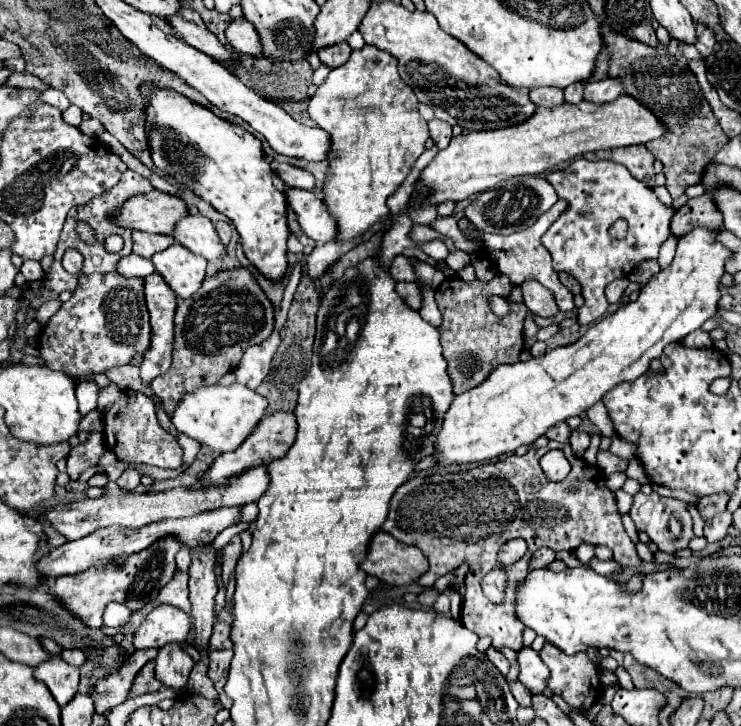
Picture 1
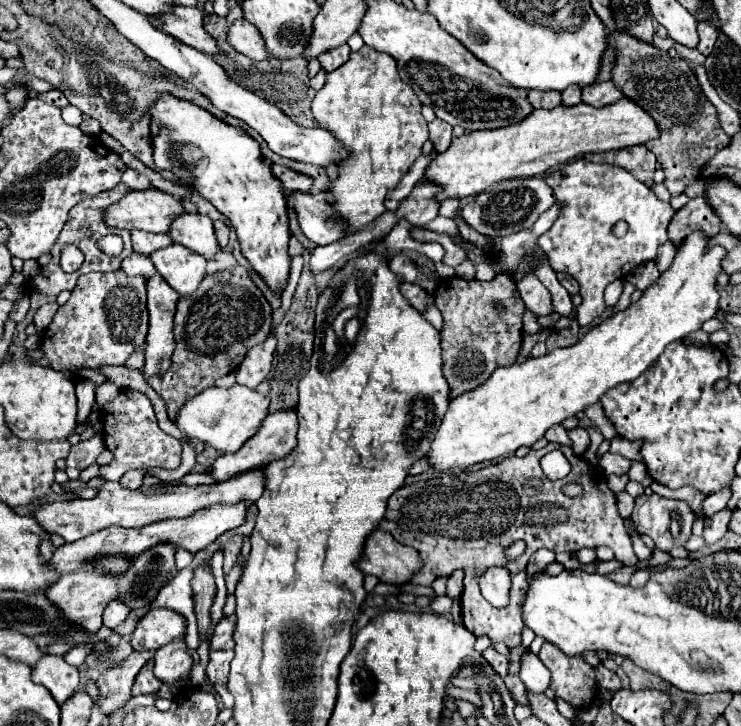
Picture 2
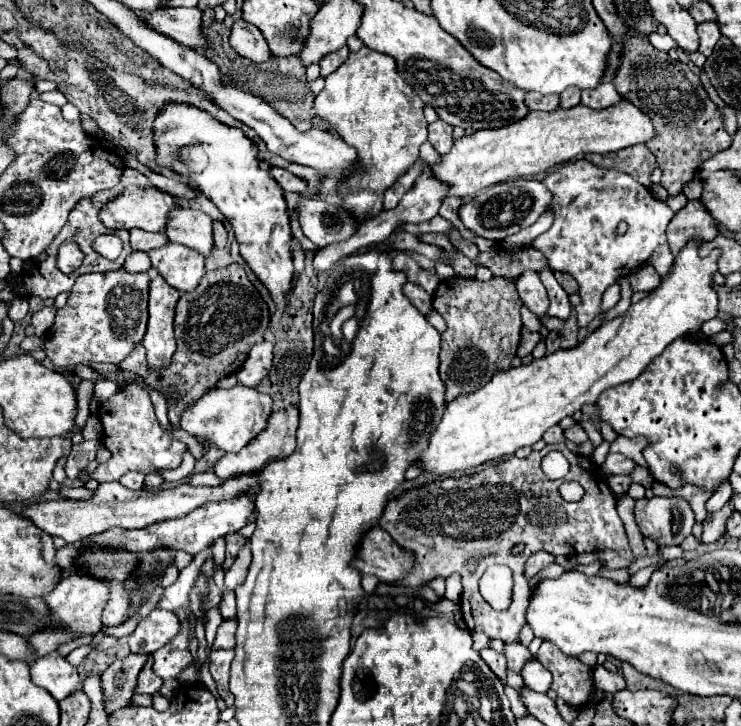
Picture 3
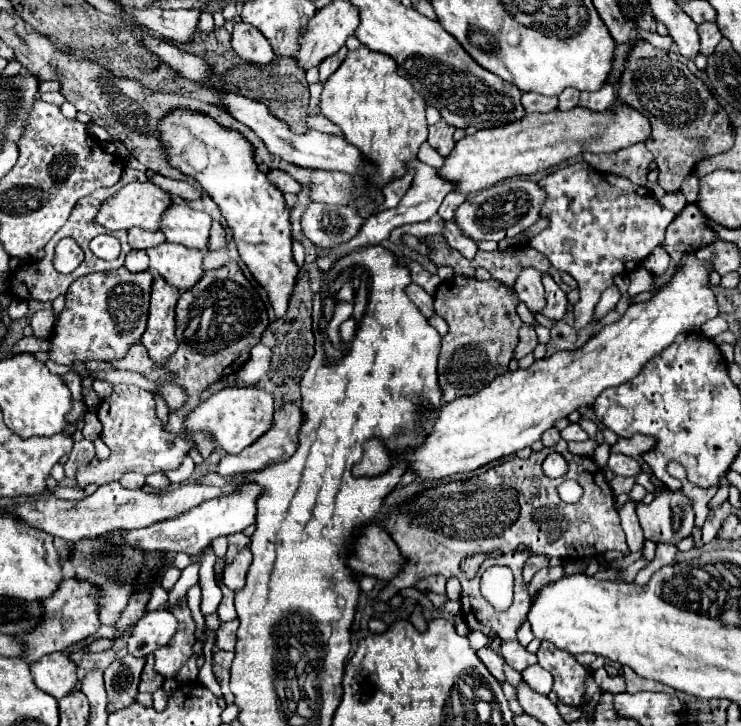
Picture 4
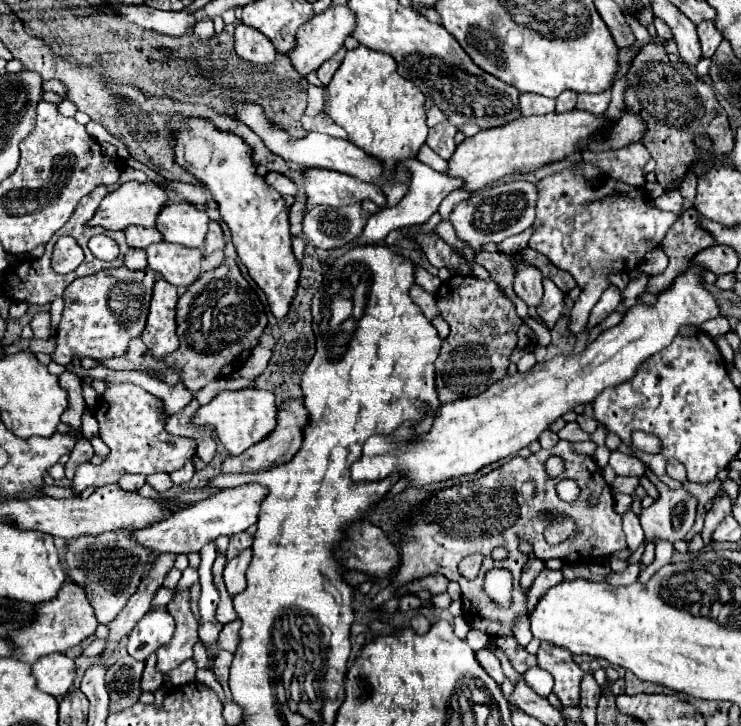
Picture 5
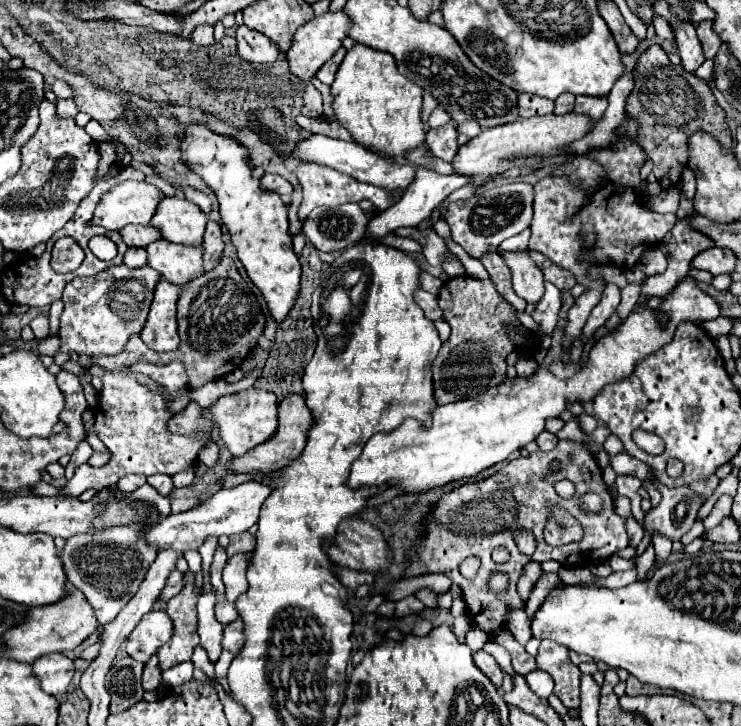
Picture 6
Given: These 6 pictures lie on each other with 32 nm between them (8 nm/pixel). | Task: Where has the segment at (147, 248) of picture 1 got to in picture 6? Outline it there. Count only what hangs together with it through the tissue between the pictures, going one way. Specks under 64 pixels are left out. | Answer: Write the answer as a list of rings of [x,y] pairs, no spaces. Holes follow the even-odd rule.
[[[126,226],[120,230],[124,242],[128,246],[136,246],[136,248],[146,248],[148,244],[160,240],[160,232],[156,232],[156,228],[152,226]]]

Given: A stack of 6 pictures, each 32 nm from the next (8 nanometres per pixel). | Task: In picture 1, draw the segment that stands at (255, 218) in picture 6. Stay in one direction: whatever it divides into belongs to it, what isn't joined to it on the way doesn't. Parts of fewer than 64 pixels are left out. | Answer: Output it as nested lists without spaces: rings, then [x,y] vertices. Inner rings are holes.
[[[144,82],[140,92],[146,98],[148,144],[156,168],[228,216],[242,238],[248,260],[270,280],[280,280],[288,270],[286,196],[284,182],[264,158],[262,142],[240,124],[226,122],[172,88]]]

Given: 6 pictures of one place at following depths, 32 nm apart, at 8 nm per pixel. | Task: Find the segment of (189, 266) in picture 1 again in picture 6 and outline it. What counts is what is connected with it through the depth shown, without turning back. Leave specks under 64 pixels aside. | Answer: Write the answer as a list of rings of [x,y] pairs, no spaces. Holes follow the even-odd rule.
[[[158,240],[146,246],[148,264],[162,274],[164,280],[176,286],[184,286],[194,280],[202,270],[202,254],[200,246],[184,246],[172,244],[168,240]]]

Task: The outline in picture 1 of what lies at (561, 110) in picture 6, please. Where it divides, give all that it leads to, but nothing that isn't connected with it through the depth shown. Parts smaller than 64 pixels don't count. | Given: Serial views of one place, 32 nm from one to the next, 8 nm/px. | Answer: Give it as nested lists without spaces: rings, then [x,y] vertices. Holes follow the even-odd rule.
[[[570,84],[568,88],[564,88],[564,98],[570,104],[578,104],[584,100],[584,84]]]

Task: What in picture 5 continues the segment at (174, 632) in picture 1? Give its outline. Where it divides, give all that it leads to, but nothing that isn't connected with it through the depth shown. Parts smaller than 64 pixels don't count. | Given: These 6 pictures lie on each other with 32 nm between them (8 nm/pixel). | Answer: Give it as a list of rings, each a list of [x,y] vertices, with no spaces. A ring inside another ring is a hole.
[[[150,610],[140,624],[128,634],[128,654],[136,660],[146,660],[152,652],[164,646],[176,630],[176,622],[168,616],[168,610]]]

